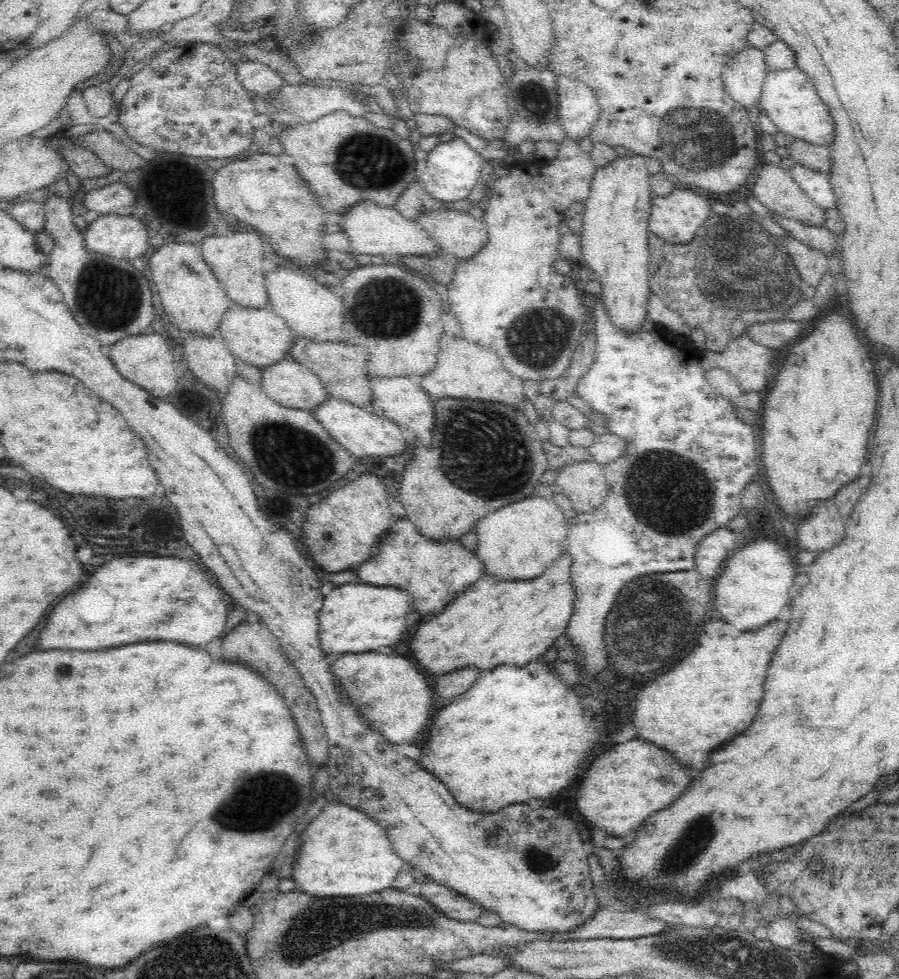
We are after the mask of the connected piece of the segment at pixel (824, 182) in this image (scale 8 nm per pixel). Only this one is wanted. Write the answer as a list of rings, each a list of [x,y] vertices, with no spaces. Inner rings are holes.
[[[794,165],[790,170],[791,177],[799,187],[824,209],[835,208],[835,196],[829,183],[828,173],[810,170],[802,165]]]

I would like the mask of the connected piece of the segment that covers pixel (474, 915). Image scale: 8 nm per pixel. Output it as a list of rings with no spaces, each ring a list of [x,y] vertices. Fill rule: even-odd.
[[[426,880],[420,894],[446,917],[458,921],[476,921],[484,914],[484,907],[439,882]]]

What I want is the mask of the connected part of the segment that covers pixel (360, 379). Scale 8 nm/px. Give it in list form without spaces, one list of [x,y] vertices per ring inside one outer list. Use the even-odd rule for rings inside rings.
[[[307,338],[294,340],[289,350],[288,358],[309,368],[318,379],[323,382],[327,396],[336,397],[354,404],[354,406],[368,408],[373,397],[369,380],[372,376],[365,370],[365,362],[369,352],[352,342],[326,341],[319,343]]]

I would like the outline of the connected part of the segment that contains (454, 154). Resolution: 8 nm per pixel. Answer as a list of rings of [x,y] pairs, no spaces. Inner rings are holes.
[[[454,137],[449,142],[441,139],[432,150],[428,151],[427,165],[421,183],[432,198],[442,202],[454,202],[478,196],[477,191],[474,191],[474,185],[480,178],[484,162],[485,160],[464,139]]]

